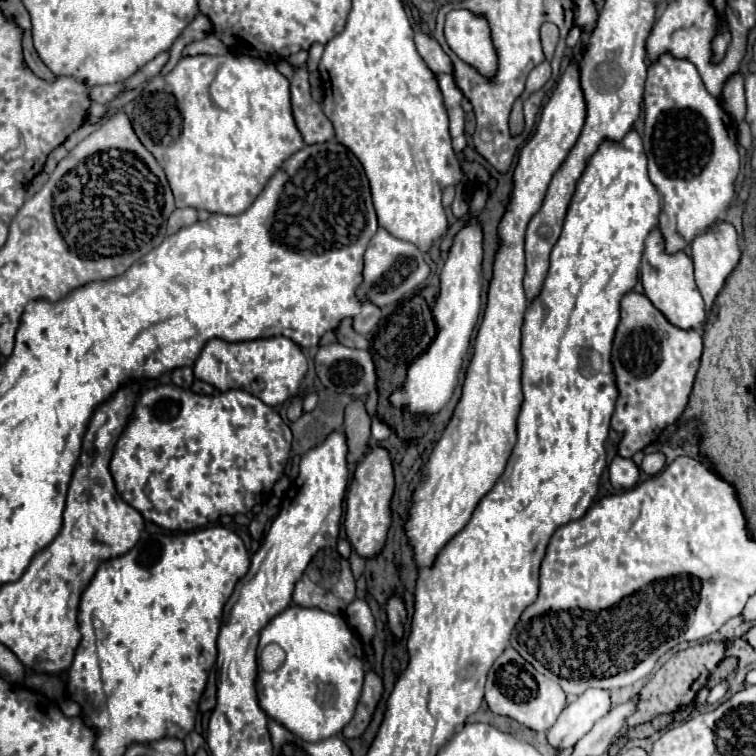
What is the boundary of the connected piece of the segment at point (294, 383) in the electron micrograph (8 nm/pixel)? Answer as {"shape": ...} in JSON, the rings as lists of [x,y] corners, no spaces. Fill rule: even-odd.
{"shape":[[[269,337],[269,339],[255,339],[255,341],[241,341],[241,343],[227,343],[221,339],[211,339],[199,359],[193,365],[195,377],[213,385],[219,391],[229,389],[243,389],[255,393],[251,387],[255,381],[263,383],[263,389],[255,395],[265,401],[265,405],[281,405],[291,399],[299,389],[307,375],[307,359],[297,343],[287,337]]]}

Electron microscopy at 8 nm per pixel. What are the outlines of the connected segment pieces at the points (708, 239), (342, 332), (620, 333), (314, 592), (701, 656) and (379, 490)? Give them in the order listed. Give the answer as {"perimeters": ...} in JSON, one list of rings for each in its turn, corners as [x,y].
{"perimeters":[[[[721,223],[715,231],[699,235],[693,241],[693,245],[691,245],[691,259],[693,259],[693,267],[695,267],[695,281],[697,281],[697,287],[699,287],[701,295],[703,295],[703,301],[705,301],[707,309],[711,309],[715,297],[719,295],[719,291],[725,285],[725,279],[729,277],[729,273],[739,263],[739,257],[741,257],[739,233],[729,223]]],[[[349,317],[341,319],[341,323],[339,323],[337,329],[335,329],[335,335],[337,335],[337,339],[339,339],[343,345],[347,345],[347,347],[367,349],[365,339],[353,329],[353,319],[349,319]]],[[[627,293],[621,301],[621,323],[615,333],[613,341],[613,367],[617,375],[617,389],[619,389],[619,399],[617,399],[617,409],[611,419],[611,427],[619,433],[623,433],[621,445],[619,445],[619,455],[621,457],[633,457],[637,451],[641,451],[645,445],[655,441],[659,433],[667,427],[673,425],[681,413],[687,407],[689,393],[695,381],[695,373],[699,369],[699,359],[703,353],[703,339],[699,333],[683,331],[679,327],[673,327],[665,315],[653,307],[653,303],[641,295],[641,293]]],[[[321,549],[305,569],[301,581],[295,585],[293,603],[301,607],[319,607],[329,613],[343,613],[343,609],[355,599],[355,577],[351,573],[349,559],[341,557],[337,549]]],[[[705,641],[705,643],[699,643],[695,647],[689,647],[689,649],[683,649],[679,651],[677,655],[673,655],[655,675],[653,679],[639,691],[641,693],[641,701],[637,705],[637,713],[631,715],[627,719],[627,725],[629,727],[635,727],[635,725],[641,725],[641,723],[647,723],[663,713],[675,713],[687,705],[693,703],[695,695],[699,693],[701,687],[707,685],[707,677],[709,673],[719,665],[719,661],[723,659],[723,651],[725,651],[725,643],[715,643],[715,641]]],[[[369,449],[369,453],[359,463],[353,481],[347,491],[347,511],[345,511],[345,533],[351,547],[363,559],[373,559],[381,553],[387,541],[387,531],[391,527],[391,497],[395,481],[389,453],[385,449]]]]}

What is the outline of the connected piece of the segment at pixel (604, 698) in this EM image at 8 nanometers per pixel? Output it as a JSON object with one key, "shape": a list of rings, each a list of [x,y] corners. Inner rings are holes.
{"shape":[[[587,689],[561,711],[555,725],[547,731],[547,741],[557,749],[571,749],[609,709],[611,695],[607,689]]]}

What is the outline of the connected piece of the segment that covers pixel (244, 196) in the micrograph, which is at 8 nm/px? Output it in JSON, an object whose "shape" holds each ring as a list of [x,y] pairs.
{"shape":[[[229,53],[229,55],[195,55],[195,57],[183,57],[167,75],[155,75],[143,89],[141,93],[125,105],[123,109],[131,123],[133,129],[139,137],[139,141],[153,153],[153,157],[157,159],[157,163],[163,167],[171,191],[175,195],[175,203],[177,207],[193,207],[193,209],[205,209],[209,213],[225,213],[225,215],[239,215],[245,209],[249,209],[249,205],[257,199],[257,195],[263,191],[263,187],[267,185],[267,181],[273,177],[273,173],[283,165],[285,159],[289,159],[293,153],[297,153],[297,149],[303,149],[303,137],[295,125],[293,113],[291,113],[291,95],[289,95],[289,81],[285,75],[281,75],[275,67],[273,61],[265,61],[265,59],[255,59],[255,57],[247,57],[247,55],[237,55],[237,53]]]}

